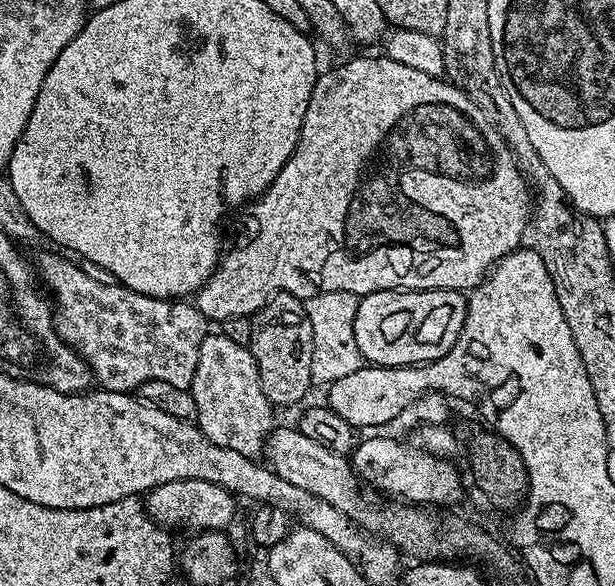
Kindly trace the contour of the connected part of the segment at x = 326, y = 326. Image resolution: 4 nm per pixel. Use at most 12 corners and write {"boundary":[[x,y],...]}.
{"boundary":[[357,298],[304,302],[314,336],[311,377],[330,386],[363,368]]}

